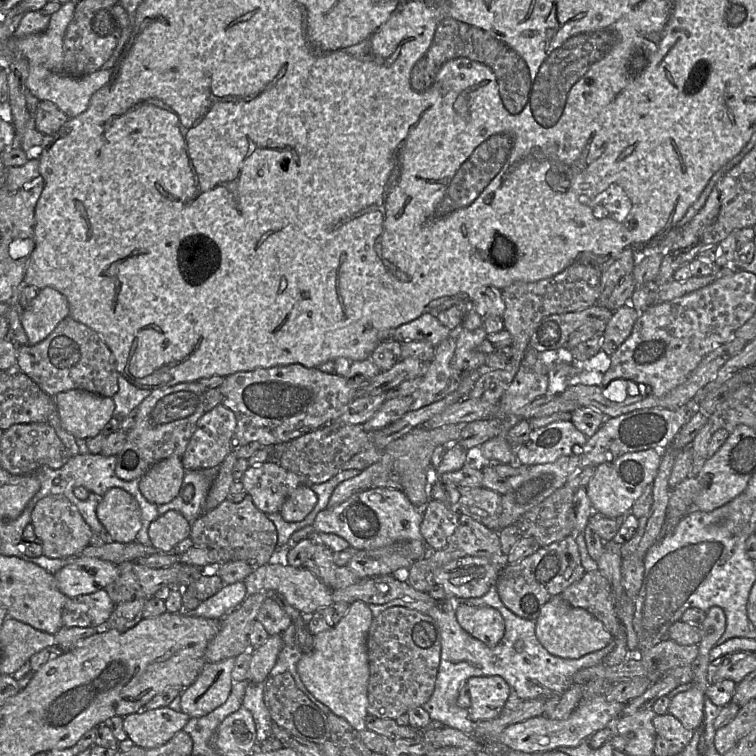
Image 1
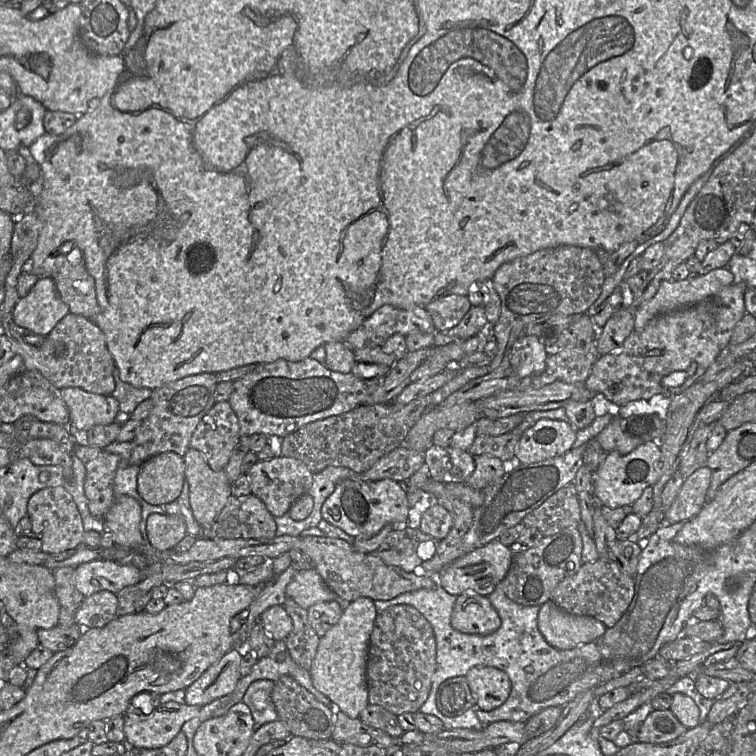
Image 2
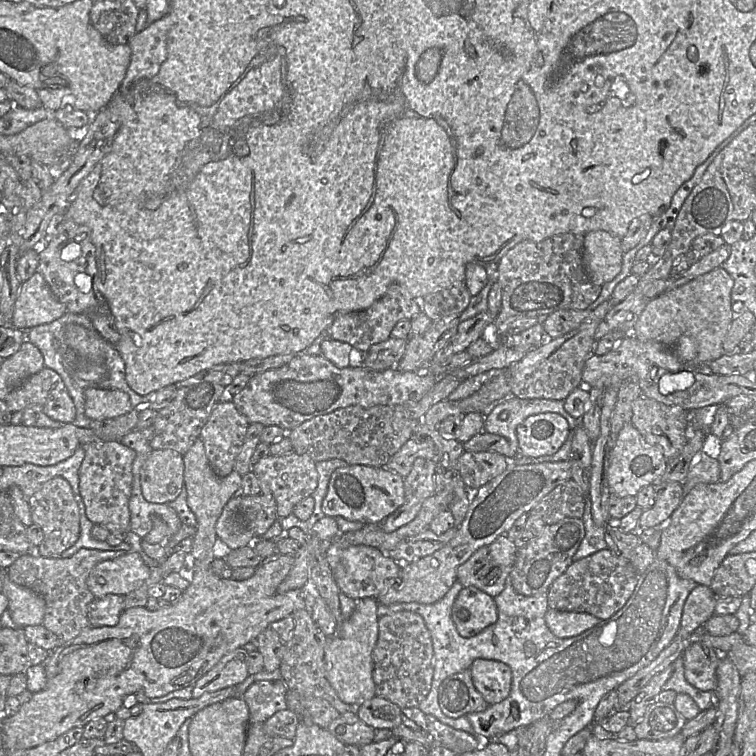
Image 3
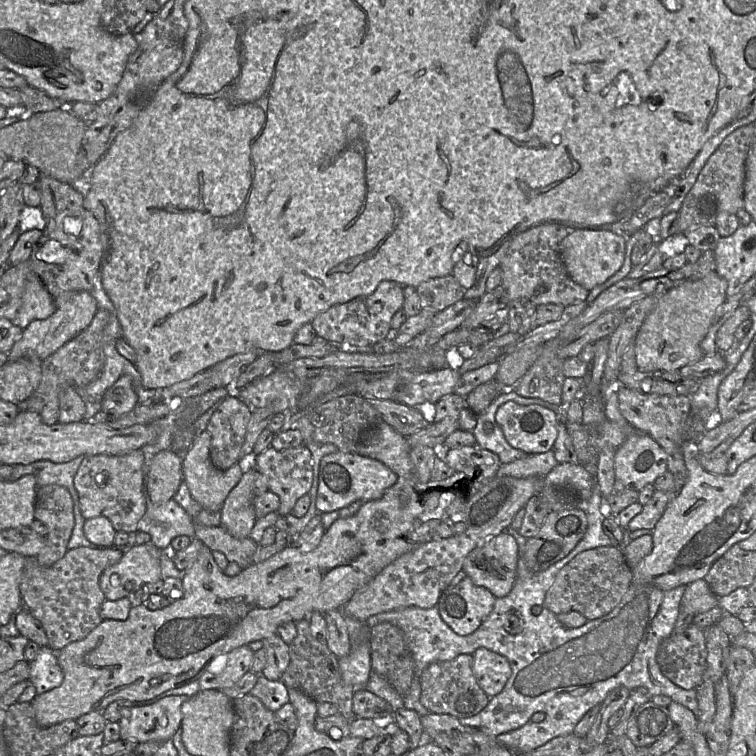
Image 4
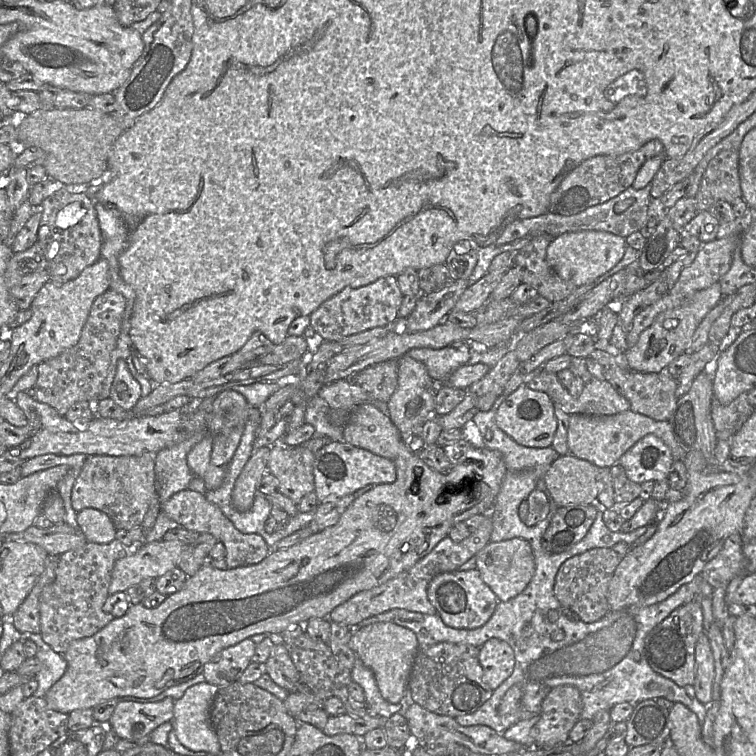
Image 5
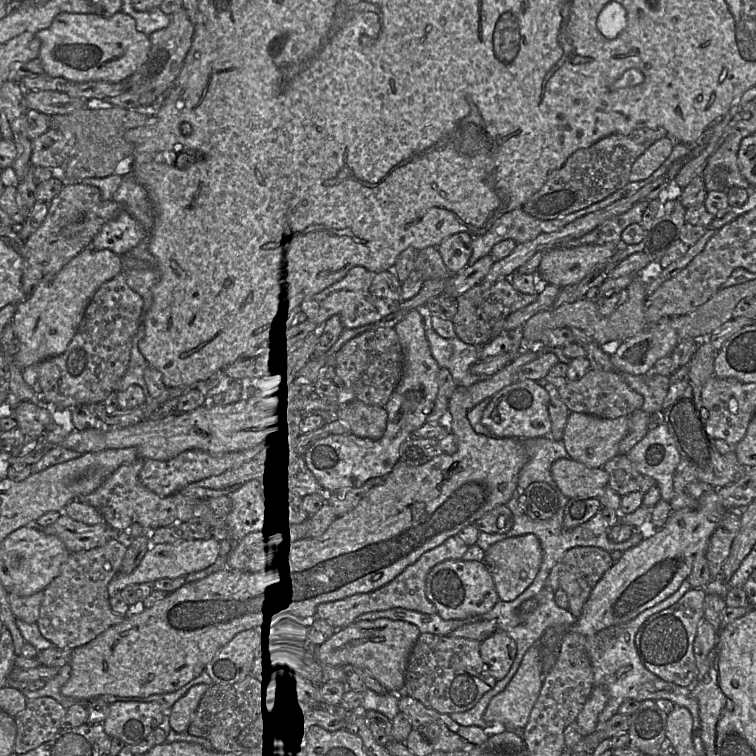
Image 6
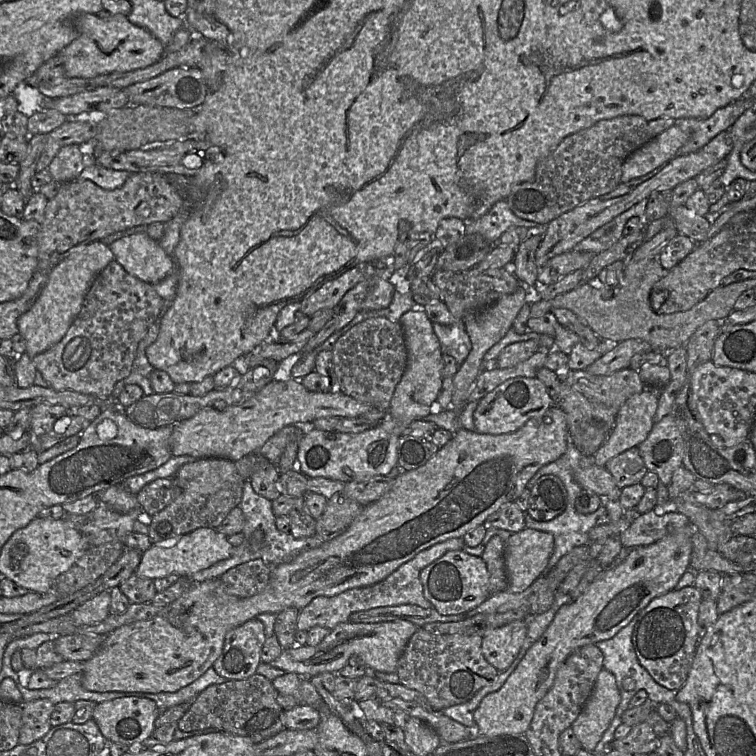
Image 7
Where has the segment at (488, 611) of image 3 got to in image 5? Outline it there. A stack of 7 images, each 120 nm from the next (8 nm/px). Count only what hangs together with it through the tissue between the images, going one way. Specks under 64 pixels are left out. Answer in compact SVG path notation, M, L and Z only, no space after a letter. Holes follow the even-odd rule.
M476 568L445 572L435 576L428 585L427 595L442 621L447 626L457 629L474 629L484 625L499 602Z

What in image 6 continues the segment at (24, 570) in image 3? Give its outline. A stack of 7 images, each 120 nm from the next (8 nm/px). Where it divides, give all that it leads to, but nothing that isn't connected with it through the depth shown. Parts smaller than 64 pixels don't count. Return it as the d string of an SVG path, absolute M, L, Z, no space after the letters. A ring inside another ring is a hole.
M114 537L102 546L69 554L58 576L43 590L36 624L45 639L59 649L73 650L124 621L126 616L115 614L110 607L108 584L119 573L126 551Z

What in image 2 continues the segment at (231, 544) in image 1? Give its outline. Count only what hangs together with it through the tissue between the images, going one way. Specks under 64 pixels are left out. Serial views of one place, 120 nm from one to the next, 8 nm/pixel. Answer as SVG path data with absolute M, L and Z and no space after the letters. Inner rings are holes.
M254 494L230 496L210 528L202 529L207 539L272 539L276 537L275 517Z

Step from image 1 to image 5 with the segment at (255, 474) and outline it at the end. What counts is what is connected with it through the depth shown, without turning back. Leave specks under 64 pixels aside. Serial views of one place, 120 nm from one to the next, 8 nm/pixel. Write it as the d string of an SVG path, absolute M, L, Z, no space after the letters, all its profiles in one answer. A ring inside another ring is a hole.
M304 446L271 448L268 472L279 481L277 492L289 497L296 505L315 490L313 464L315 453Z

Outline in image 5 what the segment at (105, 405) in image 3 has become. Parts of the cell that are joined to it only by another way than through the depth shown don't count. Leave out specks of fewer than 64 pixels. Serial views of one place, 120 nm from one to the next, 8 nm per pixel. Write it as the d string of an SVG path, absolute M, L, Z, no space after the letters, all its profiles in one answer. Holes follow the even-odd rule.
M124 360L117 362L117 372L109 397L126 411L131 411L142 398L141 386L130 373Z

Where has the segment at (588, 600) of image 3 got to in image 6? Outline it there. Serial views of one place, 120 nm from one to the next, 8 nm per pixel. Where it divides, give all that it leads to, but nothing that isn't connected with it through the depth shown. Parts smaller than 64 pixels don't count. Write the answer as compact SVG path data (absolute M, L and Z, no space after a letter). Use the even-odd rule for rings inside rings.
M594 546L569 549L553 566L547 579L555 592L562 589L569 600L569 611L578 618L591 591L614 564L609 552Z

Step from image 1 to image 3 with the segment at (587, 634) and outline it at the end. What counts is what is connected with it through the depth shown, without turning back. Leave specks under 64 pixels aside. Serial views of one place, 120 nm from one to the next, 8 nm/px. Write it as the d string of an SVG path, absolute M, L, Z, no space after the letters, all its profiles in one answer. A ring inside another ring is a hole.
M549 608L545 622L549 630L558 638L577 636L597 625L601 620L582 612L558 611Z

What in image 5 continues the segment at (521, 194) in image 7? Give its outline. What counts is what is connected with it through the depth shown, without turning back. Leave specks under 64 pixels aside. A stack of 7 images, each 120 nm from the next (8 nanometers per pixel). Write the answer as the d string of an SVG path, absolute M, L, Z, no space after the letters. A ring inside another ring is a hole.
M650 140L632 152L620 155L598 155L584 160L562 179L552 193L548 213L568 216L608 201L632 186L644 162L661 153L664 153L662 142Z

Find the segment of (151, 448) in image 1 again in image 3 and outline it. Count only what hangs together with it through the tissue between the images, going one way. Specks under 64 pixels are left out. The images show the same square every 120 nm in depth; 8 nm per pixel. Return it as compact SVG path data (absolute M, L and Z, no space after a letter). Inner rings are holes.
M242 362L219 364L203 370L196 375L177 382L177 393L173 401L160 409L152 424L154 429L150 441L152 450L171 449L184 455L192 447L207 423L213 408L226 397L226 387L240 373Z

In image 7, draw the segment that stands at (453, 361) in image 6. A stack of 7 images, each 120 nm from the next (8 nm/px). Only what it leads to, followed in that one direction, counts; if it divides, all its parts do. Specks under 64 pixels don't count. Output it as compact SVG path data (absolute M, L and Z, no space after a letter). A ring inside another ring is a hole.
M454 321L447 326L434 322L433 329L440 342L442 354L452 356L459 366L462 365L472 349L464 323Z

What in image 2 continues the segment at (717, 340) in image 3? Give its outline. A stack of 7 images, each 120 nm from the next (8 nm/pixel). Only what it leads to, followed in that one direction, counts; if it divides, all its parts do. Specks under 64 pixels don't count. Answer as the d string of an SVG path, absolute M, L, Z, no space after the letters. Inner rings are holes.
M717 268L705 275L690 275L679 281L667 280L661 283L656 294L634 309L634 330L642 330L654 317L683 309L715 296L723 287L733 283L734 275L727 268Z

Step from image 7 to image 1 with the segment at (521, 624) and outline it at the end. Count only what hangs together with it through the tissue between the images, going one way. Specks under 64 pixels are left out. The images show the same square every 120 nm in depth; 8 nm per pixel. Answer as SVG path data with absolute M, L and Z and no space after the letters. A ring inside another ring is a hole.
M498 675L473 676L467 680L471 705L468 708L472 721L479 722L498 717L510 694L507 681Z

